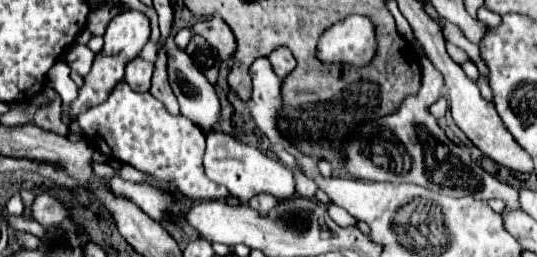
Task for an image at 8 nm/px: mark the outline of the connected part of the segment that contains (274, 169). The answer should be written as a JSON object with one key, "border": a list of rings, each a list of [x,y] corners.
{"border":[[[212,131],[206,137],[206,153],[204,153],[204,169],[208,179],[224,185],[232,195],[236,195],[242,203],[248,203],[256,193],[270,193],[276,199],[286,199],[294,195],[294,175],[288,167],[284,167],[278,159],[266,157],[260,149],[238,141],[234,135]]]}

